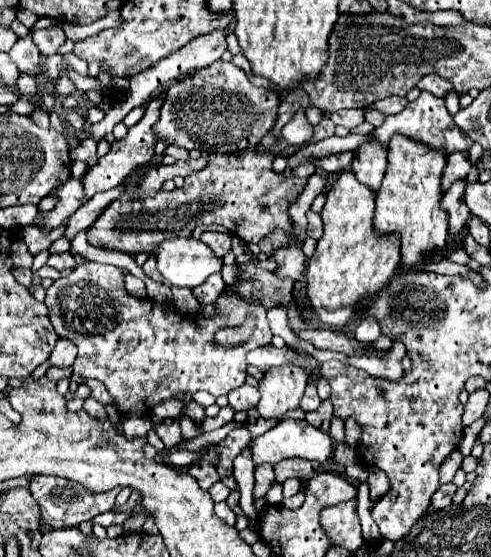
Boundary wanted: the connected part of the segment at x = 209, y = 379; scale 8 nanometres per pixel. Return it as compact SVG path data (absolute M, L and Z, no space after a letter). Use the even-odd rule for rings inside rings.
M87 261L85 265L75 267L75 271L69 277L57 279L47 289L45 305L49 309L49 317L57 335L71 339L79 347L73 373L85 379L101 381L109 389L119 415L125 415L129 411L149 411L161 401L177 397L181 393L207 391L213 397L227 395L229 391L245 383L245 377L247 377L245 353L249 349L271 345L271 339L273 339L273 333L267 323L267 311L263 305L257 305L255 327L249 341L235 347L215 345L215 331L223 329L223 323L227 323L223 321L221 315L215 319L203 319L199 315L185 315L185 313L171 311L167 309L167 305L155 303L151 299L131 297L123 289L123 269L113 267L113 265L101 265L95 261Z

